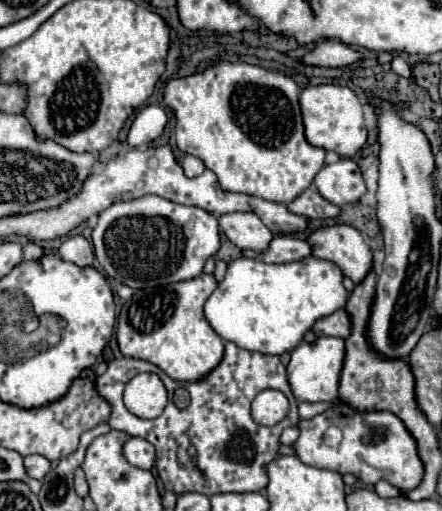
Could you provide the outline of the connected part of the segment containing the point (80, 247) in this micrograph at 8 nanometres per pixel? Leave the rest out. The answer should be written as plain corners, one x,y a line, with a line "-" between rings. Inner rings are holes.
72,236
72,238
66,238
58,250
58,256
64,260
64,262
72,262
80,268
84,266
92,266
94,262
94,248
92,244
84,238
84,236

